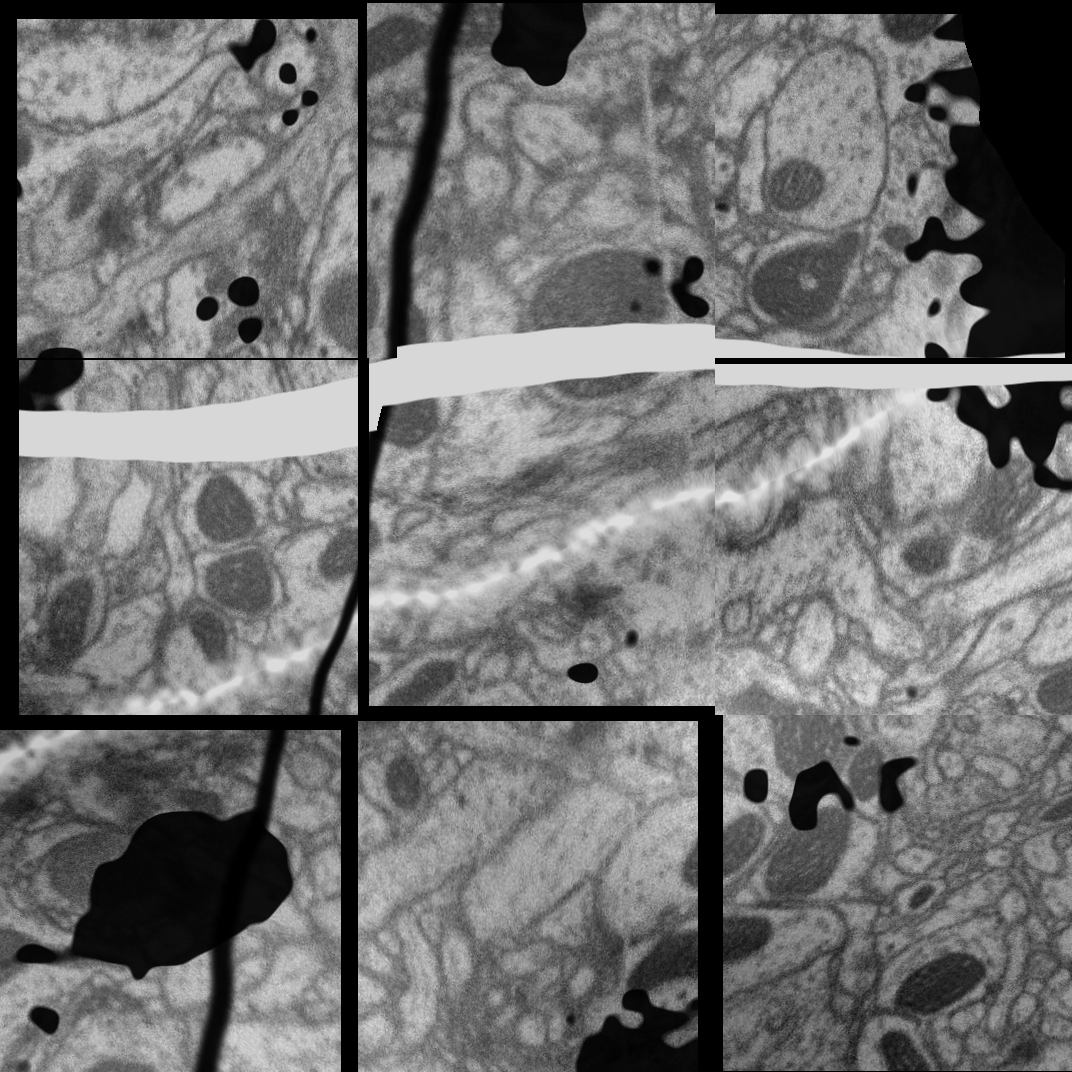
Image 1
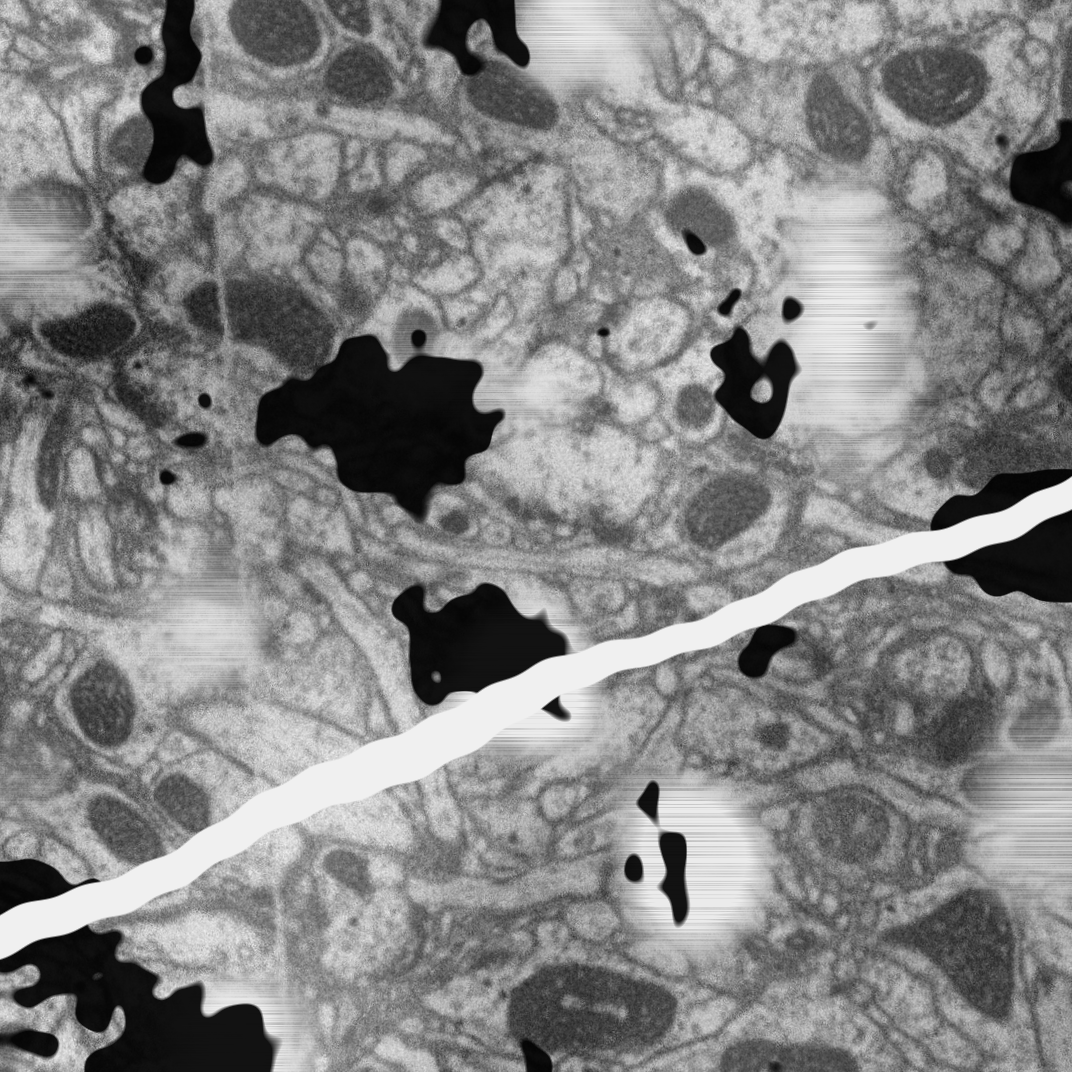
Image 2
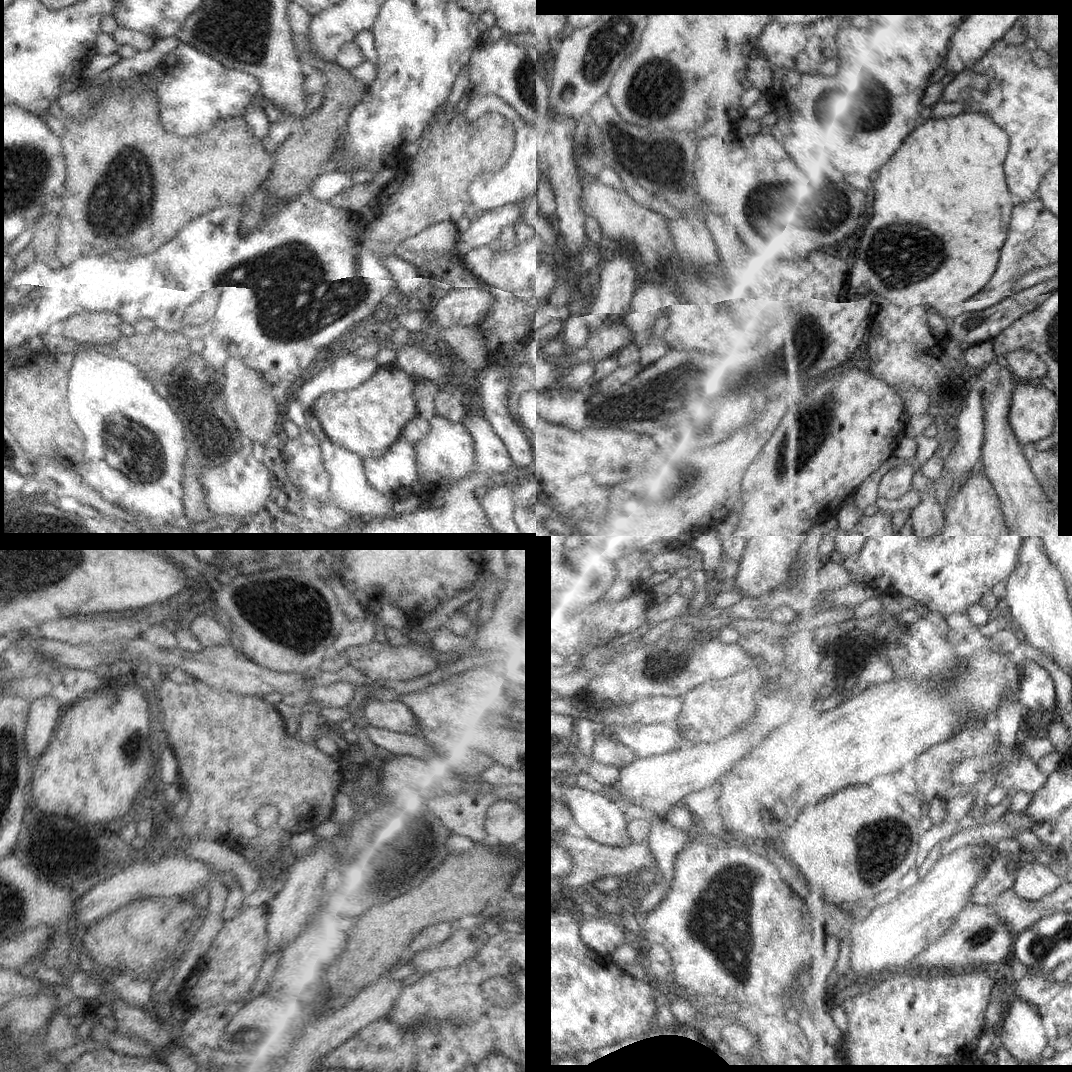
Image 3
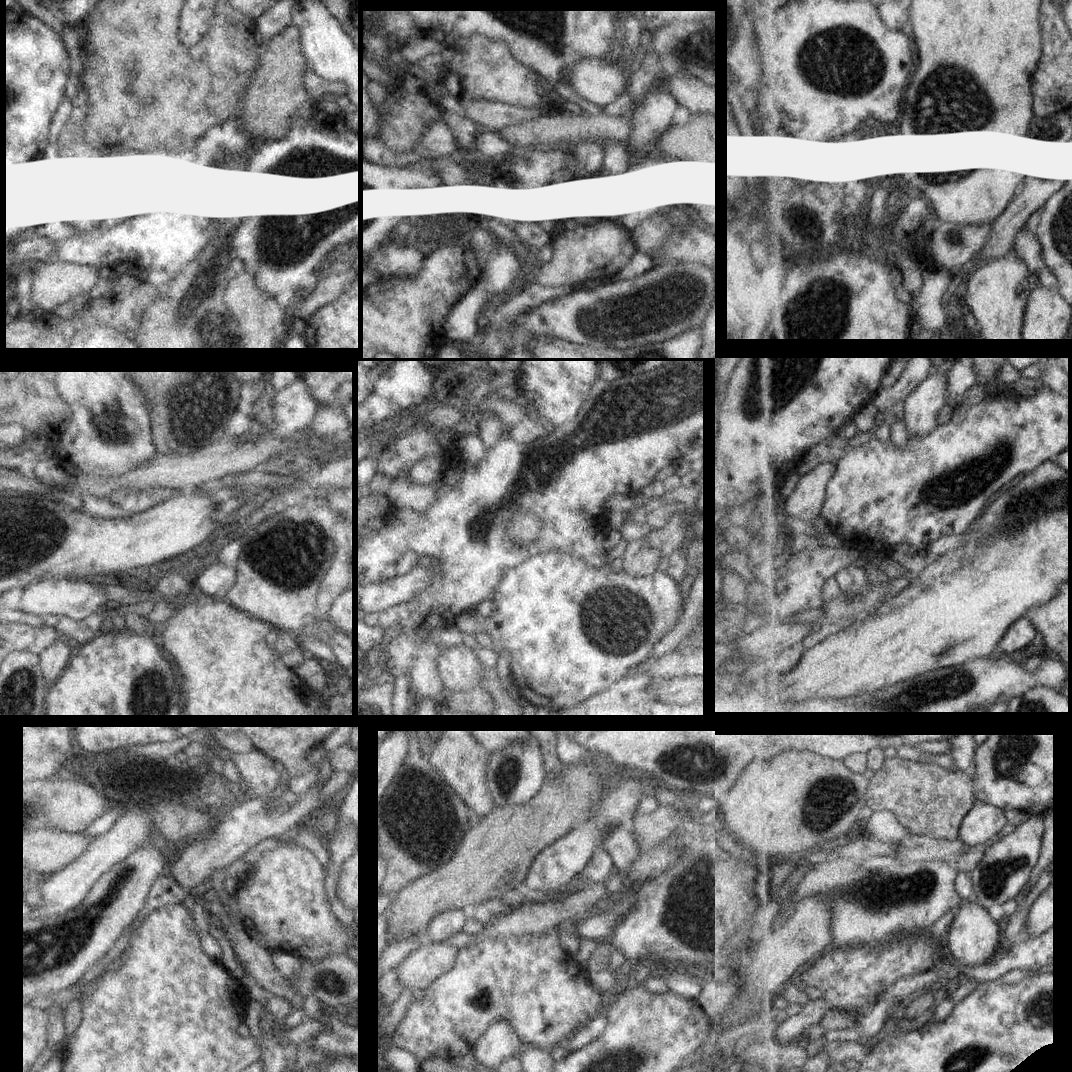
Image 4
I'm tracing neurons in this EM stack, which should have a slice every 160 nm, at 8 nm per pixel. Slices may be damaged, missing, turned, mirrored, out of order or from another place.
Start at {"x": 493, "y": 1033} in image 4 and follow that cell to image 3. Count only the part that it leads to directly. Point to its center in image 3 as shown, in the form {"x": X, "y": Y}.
{"x": 495, "y": 1071}

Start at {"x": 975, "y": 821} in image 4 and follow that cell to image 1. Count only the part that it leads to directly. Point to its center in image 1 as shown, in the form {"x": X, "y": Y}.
{"x": 916, "y": 859}

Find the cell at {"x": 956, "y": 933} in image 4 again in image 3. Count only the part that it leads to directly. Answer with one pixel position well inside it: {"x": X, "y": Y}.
{"x": 1024, "y": 1035}

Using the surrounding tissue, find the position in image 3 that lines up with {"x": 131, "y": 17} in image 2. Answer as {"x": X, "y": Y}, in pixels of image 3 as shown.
{"x": 789, "y": 88}

